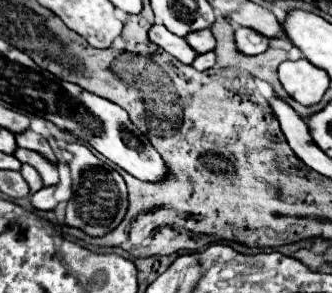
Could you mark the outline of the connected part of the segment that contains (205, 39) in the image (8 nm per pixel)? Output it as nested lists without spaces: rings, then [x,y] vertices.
[[[209,29],[195,31],[195,33],[187,35],[185,39],[187,39],[187,43],[191,45],[191,49],[197,51],[197,53],[201,53],[201,55],[207,53],[207,51],[213,51],[213,49],[215,49],[215,37],[213,37],[213,33],[211,33]]]

